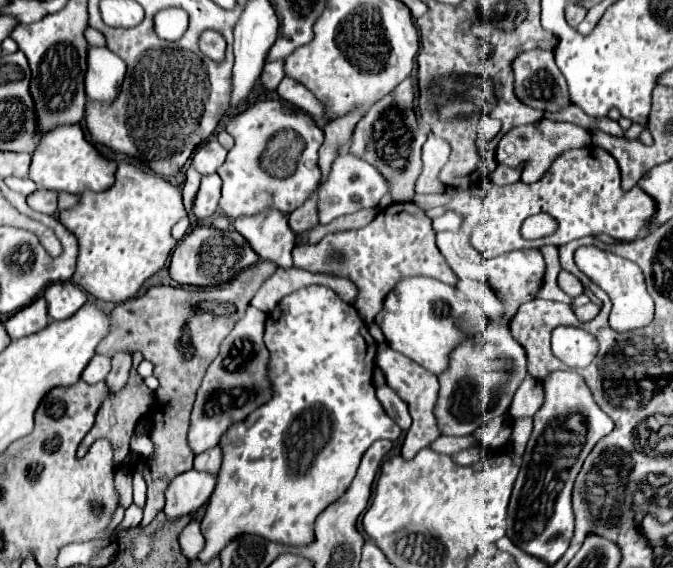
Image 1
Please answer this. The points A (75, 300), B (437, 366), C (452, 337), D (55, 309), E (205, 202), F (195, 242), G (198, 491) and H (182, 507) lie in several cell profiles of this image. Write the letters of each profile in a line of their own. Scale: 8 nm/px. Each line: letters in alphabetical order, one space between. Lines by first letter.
A D
B C
E
F
G H

